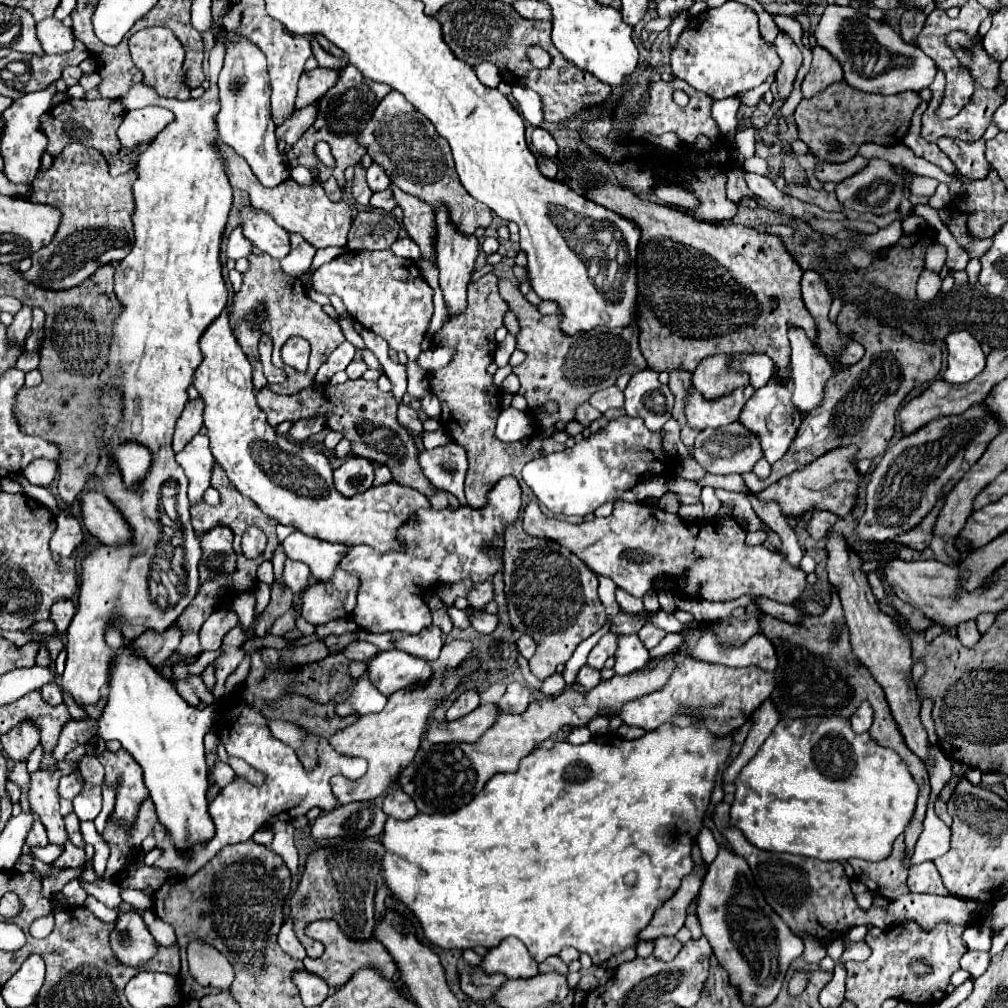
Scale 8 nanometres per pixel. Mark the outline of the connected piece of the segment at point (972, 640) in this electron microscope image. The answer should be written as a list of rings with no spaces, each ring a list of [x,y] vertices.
[[[969,620],[956,627],[957,638],[961,640],[961,644],[965,648],[973,648],[977,644],[977,640],[981,638],[979,632],[977,632],[976,622],[974,620]]]

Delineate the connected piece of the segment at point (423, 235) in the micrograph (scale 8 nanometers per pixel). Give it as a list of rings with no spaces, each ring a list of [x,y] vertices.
[[[389,184],[389,188],[393,190],[393,198],[397,202],[397,206],[403,210],[403,226],[407,230],[407,234],[417,242],[417,246],[421,248],[421,256],[431,260],[433,250],[435,250],[435,218],[433,218],[433,210],[429,204],[419,202],[415,196],[401,192],[397,186]]]

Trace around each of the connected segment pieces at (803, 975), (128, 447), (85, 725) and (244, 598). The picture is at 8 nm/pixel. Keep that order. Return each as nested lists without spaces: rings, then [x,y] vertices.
[[[795,972],[789,980],[789,996],[799,996],[807,986],[809,974],[807,972]]]
[[[137,442],[119,444],[111,454],[117,460],[117,464],[121,466],[119,470],[127,486],[135,486],[141,478],[145,478],[151,466],[151,452]]]
[[[69,720],[65,730],[61,730],[61,740],[57,742],[57,750],[53,750],[53,758],[63,760],[75,746],[87,744],[97,734],[95,720]]]
[[[243,592],[232,599],[232,609],[239,616],[239,624],[244,631],[247,631],[253,622],[255,597],[252,592]]]

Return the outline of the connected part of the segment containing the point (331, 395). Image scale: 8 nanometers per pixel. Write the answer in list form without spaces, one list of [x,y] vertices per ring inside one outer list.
[[[347,380],[345,384],[313,384],[301,394],[295,396],[279,396],[264,387],[257,392],[257,402],[261,410],[267,414],[267,422],[275,428],[285,420],[301,420],[311,416],[327,416],[327,426],[335,432],[345,434],[353,444],[353,454],[361,458],[369,458],[371,462],[379,462],[389,466],[393,474],[393,482],[401,486],[409,486],[425,494],[427,498],[437,492],[437,488],[425,478],[419,468],[419,452],[411,440],[411,436],[397,424],[397,400],[389,392],[381,392],[375,380]]]

